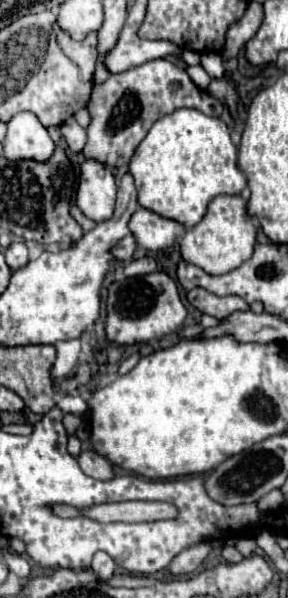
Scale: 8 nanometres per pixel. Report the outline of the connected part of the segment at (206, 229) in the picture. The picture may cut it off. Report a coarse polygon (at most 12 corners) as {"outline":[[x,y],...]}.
{"outline":[[217,196],[181,238],[185,262],[227,274],[251,258],[257,224]]}

